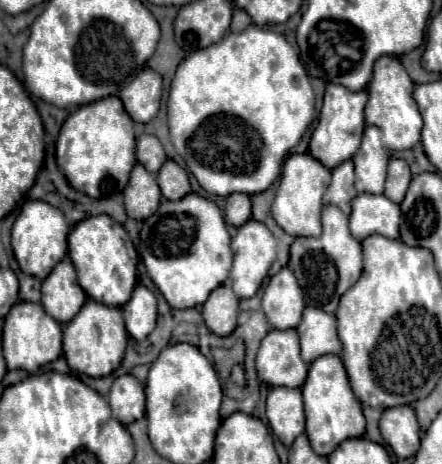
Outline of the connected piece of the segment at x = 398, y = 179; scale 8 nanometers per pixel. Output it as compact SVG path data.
M391 158L389 160L389 172L387 172L387 182L385 182L385 196L391 198L393 202L401 202L403 194L407 192L407 186L411 182L411 170L409 164L401 158Z

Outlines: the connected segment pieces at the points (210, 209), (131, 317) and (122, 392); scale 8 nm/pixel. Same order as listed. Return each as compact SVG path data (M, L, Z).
M191 192L179 200L163 200L159 204L159 210L143 222L139 238L141 238L139 254L147 268L147 274L153 280L153 284L161 290L161 294L165 296L165 300L169 302L171 308L201 306L207 300L207 294L211 290L215 290L215 286L221 286L229 276L233 252L229 248L231 236L225 228L223 214L215 202L211 202L199 194Z
M143 284L135 286L129 302L121 308L125 316L125 326L131 338L145 340L149 332L155 328L157 320L157 300L151 290L147 290Z
M131 374L115 378L107 398L109 398L113 416L123 424L129 424L129 422L145 416L143 384Z

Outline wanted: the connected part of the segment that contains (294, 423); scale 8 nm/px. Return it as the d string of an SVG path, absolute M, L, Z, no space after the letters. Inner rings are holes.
M285 386L269 388L267 420L273 434L289 448L291 442L305 430L301 390Z

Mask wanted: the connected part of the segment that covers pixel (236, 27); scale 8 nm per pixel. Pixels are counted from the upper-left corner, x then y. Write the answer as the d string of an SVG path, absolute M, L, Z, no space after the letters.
M235 10L235 12L233 12L231 32L239 32L239 30L245 30L249 24L251 24L251 18L249 18L249 14L247 14L247 12L243 12L243 10Z

